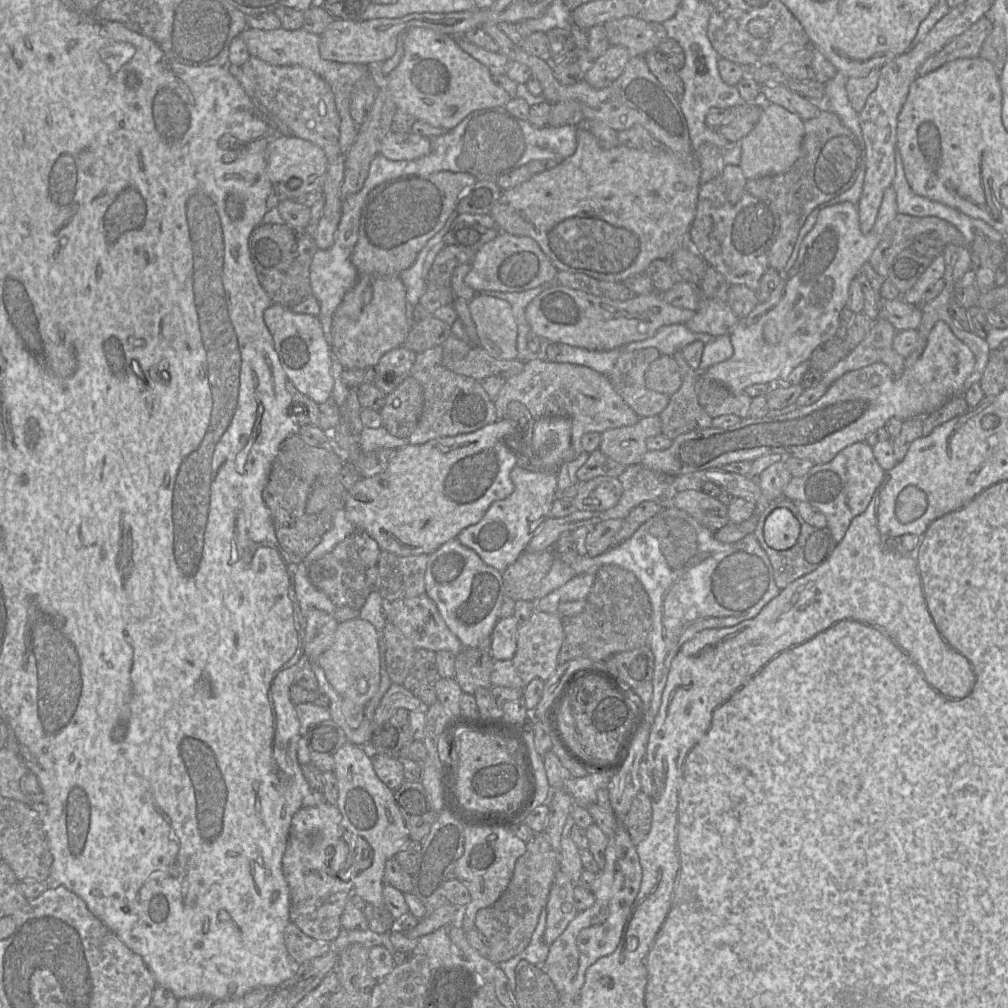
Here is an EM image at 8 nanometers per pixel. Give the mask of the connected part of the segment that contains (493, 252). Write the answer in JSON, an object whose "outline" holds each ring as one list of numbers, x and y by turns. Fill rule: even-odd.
{"outline":[[504,232,484,244,475,253,470,264,471,269,464,281,476,292,521,292,555,281,558,272,534,239]]}

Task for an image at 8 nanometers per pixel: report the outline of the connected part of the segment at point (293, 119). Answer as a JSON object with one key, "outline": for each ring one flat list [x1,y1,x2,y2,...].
{"outline":[[255,56,241,65,251,81,256,103,269,115,284,122,293,136,320,147,327,158,326,178,322,187,324,208,316,228,314,240,321,250,332,247,342,214,341,186,344,180,345,155,339,146,340,117,331,87,319,75,301,66,275,66]]}

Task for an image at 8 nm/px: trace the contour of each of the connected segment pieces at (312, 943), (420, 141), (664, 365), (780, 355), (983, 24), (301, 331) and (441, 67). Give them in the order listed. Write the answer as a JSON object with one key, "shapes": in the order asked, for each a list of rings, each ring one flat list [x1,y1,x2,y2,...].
{"shapes":[[[291,921,285,928,284,940,287,951,296,965,323,956,331,950,331,942,306,935]],[[402,128,404,133,389,132,382,140,379,153,391,161,412,161,426,156,431,151,432,139,414,134,411,128]],[[660,355,645,372,645,383,653,391,671,396,681,386,682,380,673,356]],[[893,186,885,190,876,222,868,234,863,234,860,230,857,205,847,201,822,209,814,227,803,239,792,268,787,273,781,272,781,281,769,299,759,302,747,316,740,318,730,333,733,355,728,360,709,367,704,374,737,395,754,384,775,385,776,381,786,379,800,363,809,360,820,344,841,333,839,318,847,305,850,284,869,261,886,226,897,213,897,193]],[[983,16,941,51,928,58,918,69,918,76,924,76,956,59,979,57,983,42,991,33,992,28,993,23]],[[272,304,264,311,263,319,272,334,275,350,288,380,315,403,324,403,331,397,334,379,331,375,331,349,324,337,319,318,297,314,289,308]],[[413,27,402,34,403,57,386,77,397,110,443,130,452,130,474,111,506,106,509,94,492,80,488,68,464,52,456,37]]]}

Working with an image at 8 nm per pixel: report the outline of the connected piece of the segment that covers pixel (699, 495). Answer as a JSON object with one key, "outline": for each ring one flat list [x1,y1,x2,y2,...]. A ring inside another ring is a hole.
{"outline":[[701,490,679,492,674,498,674,506,713,532,729,523,728,507]]}

